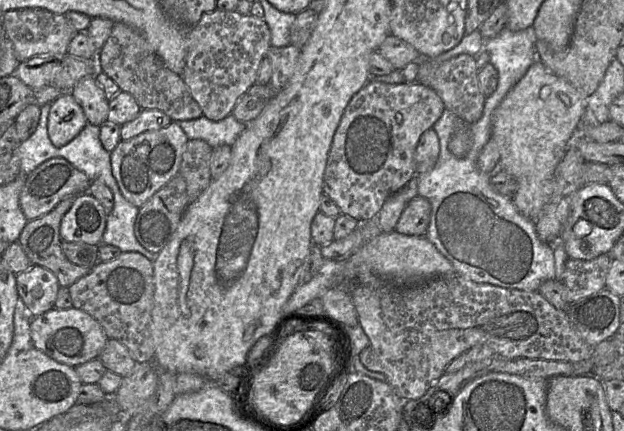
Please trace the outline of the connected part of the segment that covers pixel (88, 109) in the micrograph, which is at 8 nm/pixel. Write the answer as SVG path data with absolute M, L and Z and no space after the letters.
M95 74L81 78L71 93L83 108L88 123L101 126L107 121L109 100Z

